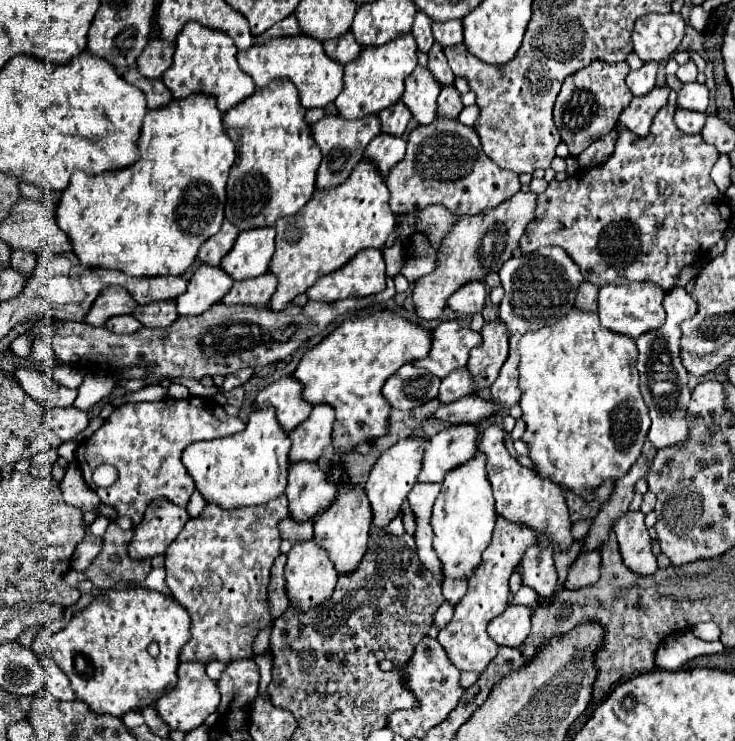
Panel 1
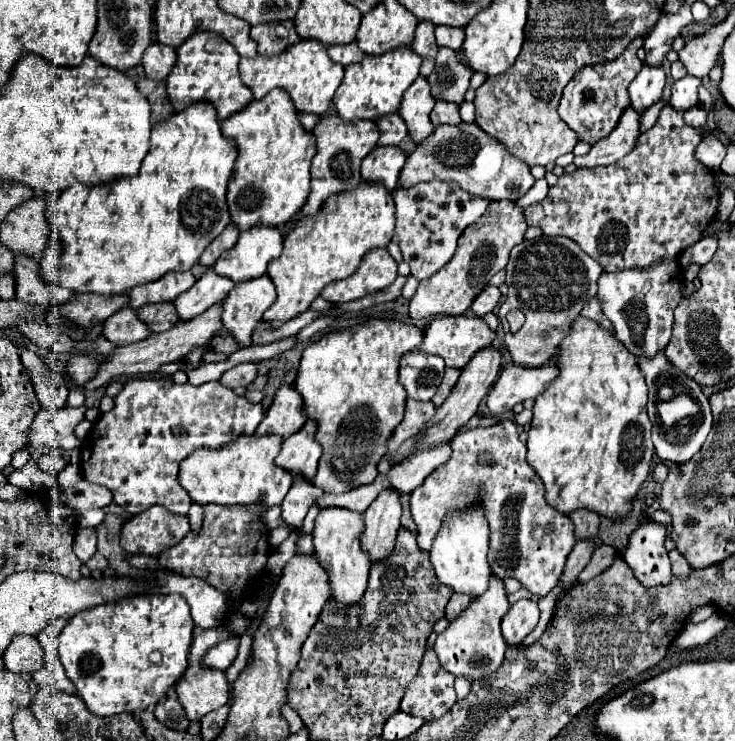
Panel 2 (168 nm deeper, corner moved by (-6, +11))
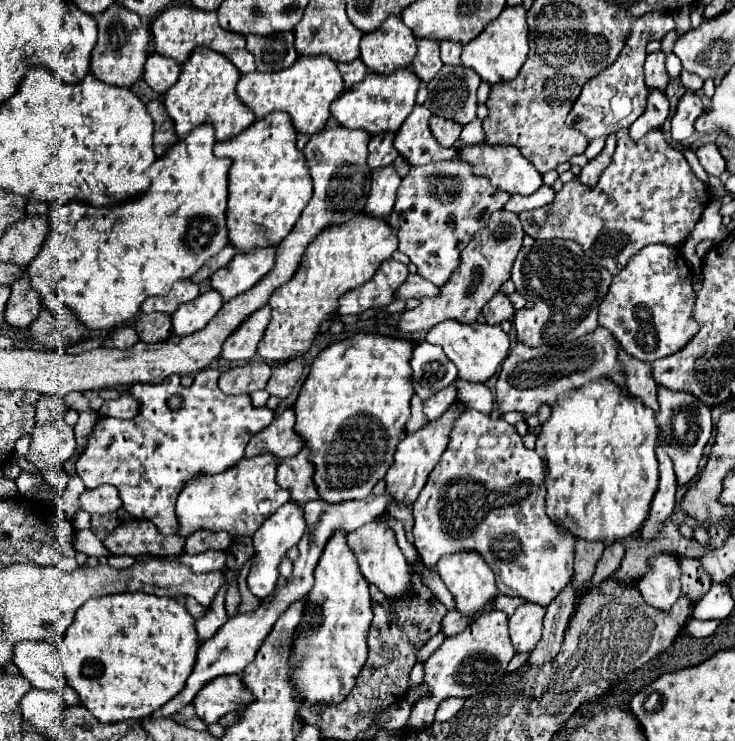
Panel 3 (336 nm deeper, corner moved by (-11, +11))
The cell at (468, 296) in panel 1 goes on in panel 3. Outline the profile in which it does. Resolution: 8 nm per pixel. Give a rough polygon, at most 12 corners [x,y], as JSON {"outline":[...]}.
{"outline":[[498,292],[482,310],[490,326],[512,320],[516,308]]}

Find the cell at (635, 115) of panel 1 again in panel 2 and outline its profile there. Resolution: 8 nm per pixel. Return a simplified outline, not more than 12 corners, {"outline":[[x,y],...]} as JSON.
{"outline":[[635,108],[623,110],[609,136],[593,144],[575,166],[593,168],[623,160],[643,134]]}

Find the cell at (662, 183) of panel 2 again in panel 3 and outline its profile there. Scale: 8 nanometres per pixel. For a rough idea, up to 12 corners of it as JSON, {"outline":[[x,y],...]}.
{"outline":[[652,130],[618,140],[596,188],[566,182],[522,212],[616,276],[682,244],[708,202]]}

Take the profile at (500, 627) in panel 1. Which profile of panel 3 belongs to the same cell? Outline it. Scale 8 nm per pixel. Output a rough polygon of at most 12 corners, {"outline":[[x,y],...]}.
{"outline":[[526,602],[510,616],[516,652],[542,638],[544,608]]}

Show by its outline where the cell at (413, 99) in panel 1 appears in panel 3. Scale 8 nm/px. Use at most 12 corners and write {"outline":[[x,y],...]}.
{"outline":[[414,106],[394,138],[410,166],[451,160],[457,144],[442,148],[428,128],[432,114]]}

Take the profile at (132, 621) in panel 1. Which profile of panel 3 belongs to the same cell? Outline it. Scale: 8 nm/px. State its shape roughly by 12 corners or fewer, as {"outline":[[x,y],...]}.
{"outline":[[182,600],[82,604],[56,650],[82,706],[142,720],[192,674]]}

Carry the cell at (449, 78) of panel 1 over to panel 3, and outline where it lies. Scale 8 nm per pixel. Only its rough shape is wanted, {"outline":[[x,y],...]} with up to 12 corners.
{"outline":[[442,66],[424,106],[466,126],[476,118],[480,76]]}

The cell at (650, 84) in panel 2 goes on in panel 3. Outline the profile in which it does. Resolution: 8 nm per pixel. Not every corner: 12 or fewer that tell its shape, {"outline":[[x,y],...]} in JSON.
{"outline":[[650,90],[644,114],[630,126],[632,140],[652,128],[662,128],[668,118],[668,100]]}

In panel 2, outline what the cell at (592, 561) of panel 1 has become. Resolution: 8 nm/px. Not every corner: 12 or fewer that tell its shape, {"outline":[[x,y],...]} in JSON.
{"outline":[[609,544],[595,548],[591,562],[577,580],[587,582],[611,566],[615,552]]}

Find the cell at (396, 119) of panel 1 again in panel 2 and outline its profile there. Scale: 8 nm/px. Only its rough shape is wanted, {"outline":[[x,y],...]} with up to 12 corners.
{"outline":[[399,112],[381,116],[379,144],[399,144],[407,136]]}

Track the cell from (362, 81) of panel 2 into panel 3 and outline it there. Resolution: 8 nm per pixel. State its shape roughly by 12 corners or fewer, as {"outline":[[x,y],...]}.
{"outline":[[368,72],[330,112],[370,136],[398,132],[410,116],[418,76]]}

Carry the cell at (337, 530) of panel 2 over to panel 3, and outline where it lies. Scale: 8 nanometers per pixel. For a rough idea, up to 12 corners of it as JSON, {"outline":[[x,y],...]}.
{"outline":[[328,540],[292,638],[292,686],[338,704],[368,658],[368,582]]}

